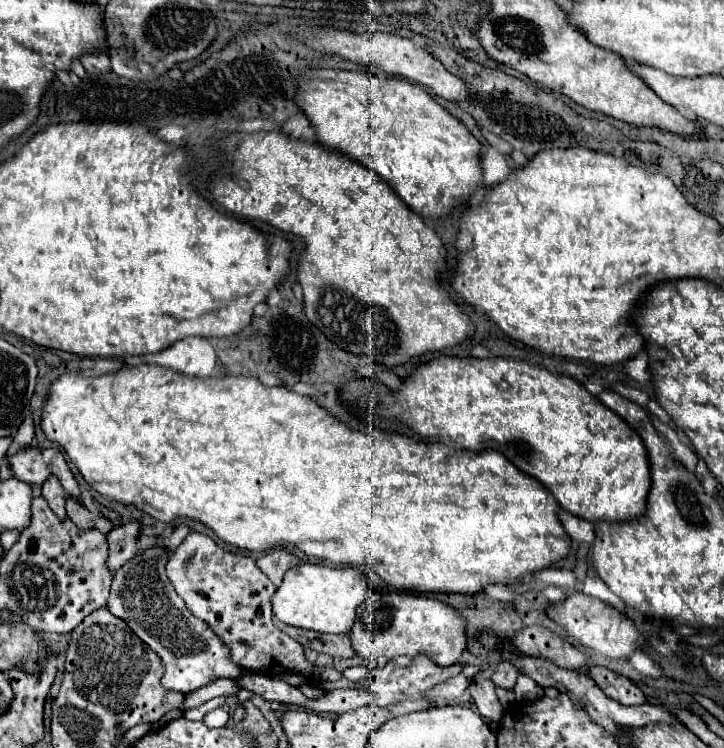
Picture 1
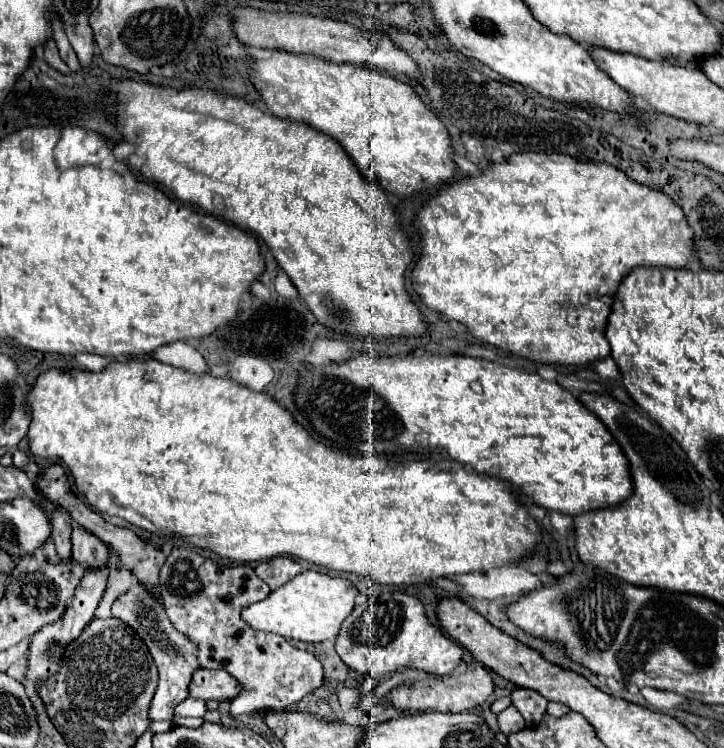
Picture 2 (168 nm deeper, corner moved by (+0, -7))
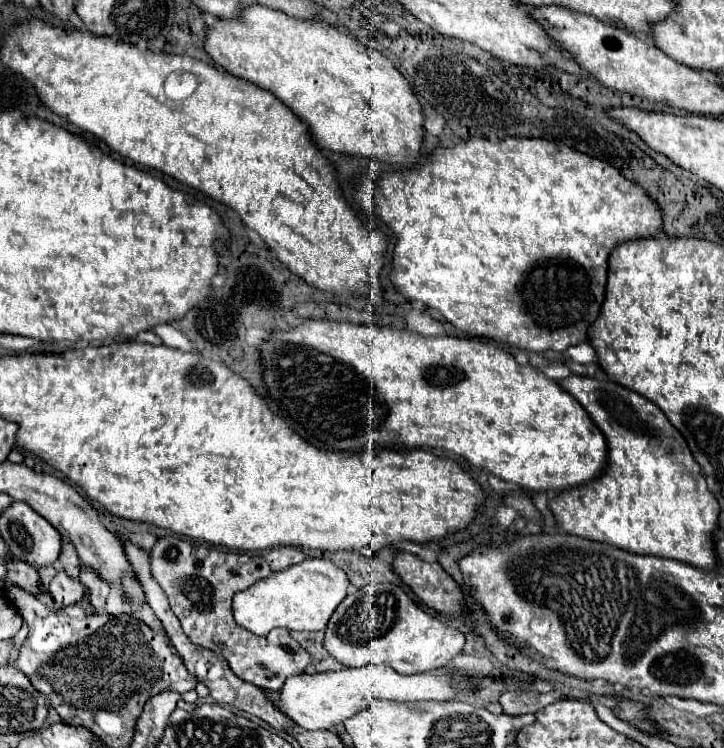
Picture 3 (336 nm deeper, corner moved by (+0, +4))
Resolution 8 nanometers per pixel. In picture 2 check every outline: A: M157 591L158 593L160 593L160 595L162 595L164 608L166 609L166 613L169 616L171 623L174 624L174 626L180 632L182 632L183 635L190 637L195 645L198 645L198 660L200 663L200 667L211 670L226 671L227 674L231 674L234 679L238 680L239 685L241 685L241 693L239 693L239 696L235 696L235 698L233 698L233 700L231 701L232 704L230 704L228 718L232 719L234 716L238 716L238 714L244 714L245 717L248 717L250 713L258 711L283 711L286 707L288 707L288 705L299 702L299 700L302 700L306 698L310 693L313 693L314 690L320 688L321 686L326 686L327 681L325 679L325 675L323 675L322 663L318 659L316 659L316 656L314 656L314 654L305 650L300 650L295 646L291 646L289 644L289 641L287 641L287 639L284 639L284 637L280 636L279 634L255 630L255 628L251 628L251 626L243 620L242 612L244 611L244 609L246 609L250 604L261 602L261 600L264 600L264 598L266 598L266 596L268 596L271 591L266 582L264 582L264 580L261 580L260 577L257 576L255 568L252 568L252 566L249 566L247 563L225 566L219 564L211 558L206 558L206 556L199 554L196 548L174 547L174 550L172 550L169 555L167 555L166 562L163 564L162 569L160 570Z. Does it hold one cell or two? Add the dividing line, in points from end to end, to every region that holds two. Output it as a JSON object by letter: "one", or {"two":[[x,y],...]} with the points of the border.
{"A":"one"}

